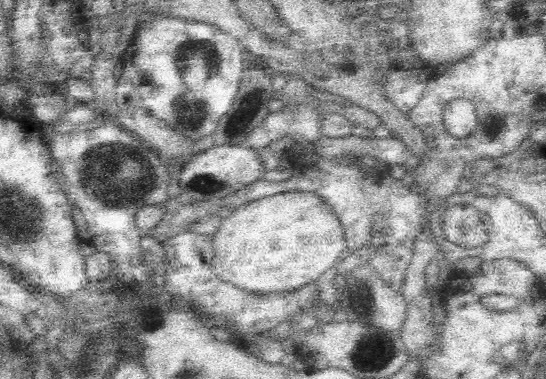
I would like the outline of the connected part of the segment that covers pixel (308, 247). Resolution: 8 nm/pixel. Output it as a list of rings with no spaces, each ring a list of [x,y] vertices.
[[[279,193],[235,209],[213,237],[213,271],[225,281],[257,293],[285,293],[319,279],[345,249],[337,215],[315,193]]]

